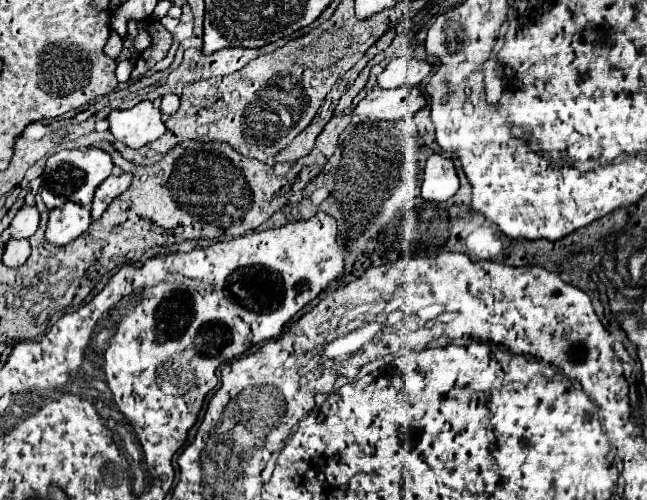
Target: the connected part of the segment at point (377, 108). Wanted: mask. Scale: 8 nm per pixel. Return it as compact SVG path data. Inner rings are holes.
M374 87L356 105L354 113L364 115L372 121L398 121L414 117L426 105L426 97L418 87L396 87L380 89Z

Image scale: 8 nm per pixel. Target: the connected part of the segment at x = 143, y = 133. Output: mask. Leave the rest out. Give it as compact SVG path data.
M142 101L126 111L110 111L110 133L130 149L140 149L164 133L162 113L156 103Z

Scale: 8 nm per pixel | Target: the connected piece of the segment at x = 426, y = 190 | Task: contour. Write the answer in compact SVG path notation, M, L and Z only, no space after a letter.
M434 153L426 161L424 183L422 183L422 199L424 201L448 201L460 187L456 169L452 159Z

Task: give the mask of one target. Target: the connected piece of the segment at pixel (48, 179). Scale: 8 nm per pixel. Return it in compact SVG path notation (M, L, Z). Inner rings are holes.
M86 147L78 151L58 151L52 157L48 157L44 173L42 173L42 187L40 197L46 205L46 209L56 209L64 205L66 201L74 201L82 207L90 207L92 193L96 191L96 185L104 181L112 171L112 157L96 147Z

